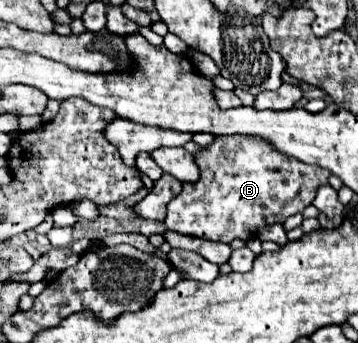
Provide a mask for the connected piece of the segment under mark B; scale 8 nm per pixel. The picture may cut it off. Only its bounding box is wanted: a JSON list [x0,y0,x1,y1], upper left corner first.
[165,138,331,244]

